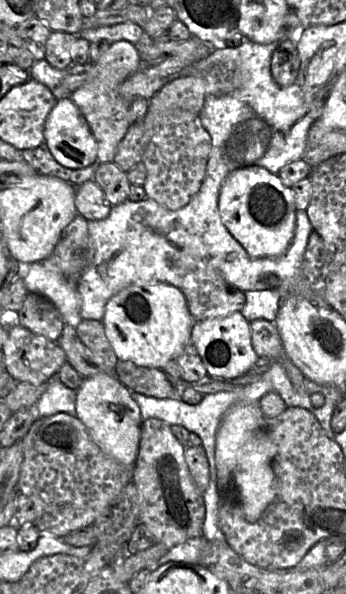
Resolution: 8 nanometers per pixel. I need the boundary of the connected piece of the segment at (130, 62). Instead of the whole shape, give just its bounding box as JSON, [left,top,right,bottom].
[70,41,140,163]

